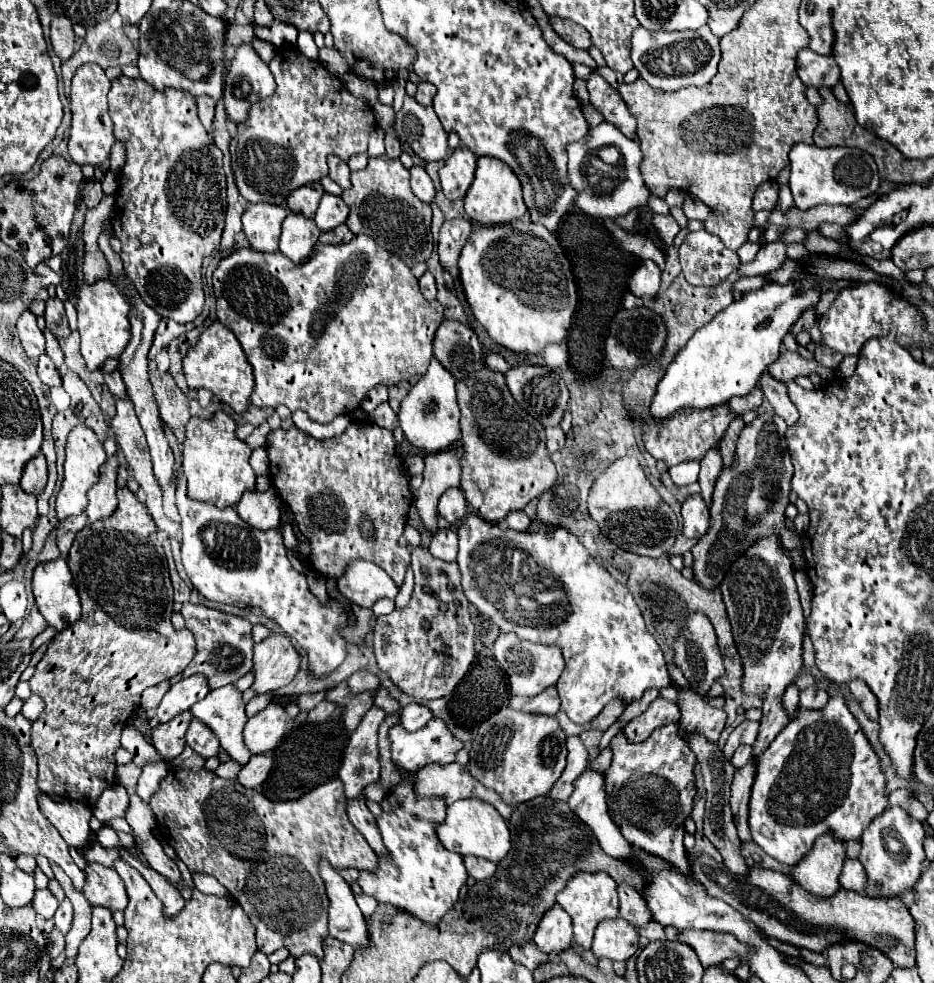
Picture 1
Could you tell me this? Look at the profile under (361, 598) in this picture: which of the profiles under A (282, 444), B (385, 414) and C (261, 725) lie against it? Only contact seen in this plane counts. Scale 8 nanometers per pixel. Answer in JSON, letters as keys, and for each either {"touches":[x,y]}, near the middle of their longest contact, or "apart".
{"A":{"touches":[375,564]},"B":"apart","C":"apart"}

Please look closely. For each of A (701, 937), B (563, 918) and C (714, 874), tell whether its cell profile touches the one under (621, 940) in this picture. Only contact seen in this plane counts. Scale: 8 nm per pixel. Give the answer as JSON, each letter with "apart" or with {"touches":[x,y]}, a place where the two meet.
{"A":"apart","B":"apart","C":"apart"}

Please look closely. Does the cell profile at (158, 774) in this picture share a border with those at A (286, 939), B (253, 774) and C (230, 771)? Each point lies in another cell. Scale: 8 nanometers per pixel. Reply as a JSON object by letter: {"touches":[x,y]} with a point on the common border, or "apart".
{"A":{"touches":[159,784]},"B":"apart","C":"apart"}

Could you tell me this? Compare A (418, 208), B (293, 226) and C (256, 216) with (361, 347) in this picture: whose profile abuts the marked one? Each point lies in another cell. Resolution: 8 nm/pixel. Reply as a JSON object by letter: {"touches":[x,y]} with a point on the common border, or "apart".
{"A":{"touches":[384,248]},"B":{"touches":[292,260]},"C":{"touches":[263,251]}}

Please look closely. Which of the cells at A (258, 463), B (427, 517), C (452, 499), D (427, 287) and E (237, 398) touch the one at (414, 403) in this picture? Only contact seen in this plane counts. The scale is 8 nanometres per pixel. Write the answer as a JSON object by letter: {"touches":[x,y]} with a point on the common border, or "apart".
{"A":"apart","B":{"touches":[442,450]},"C":"apart","D":"apart","E":"apart"}

